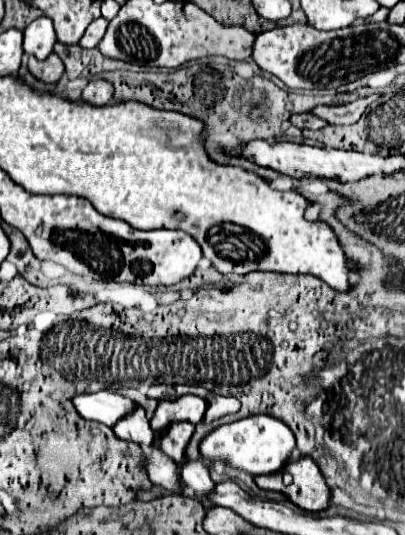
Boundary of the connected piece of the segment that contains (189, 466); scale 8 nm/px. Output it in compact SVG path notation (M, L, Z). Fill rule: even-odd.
M187 456L181 462L181 480L185 482L185 486L189 486L201 500L203 506L209 508L211 502L207 500L207 494L213 490L213 482L209 476L209 460L189 460Z

